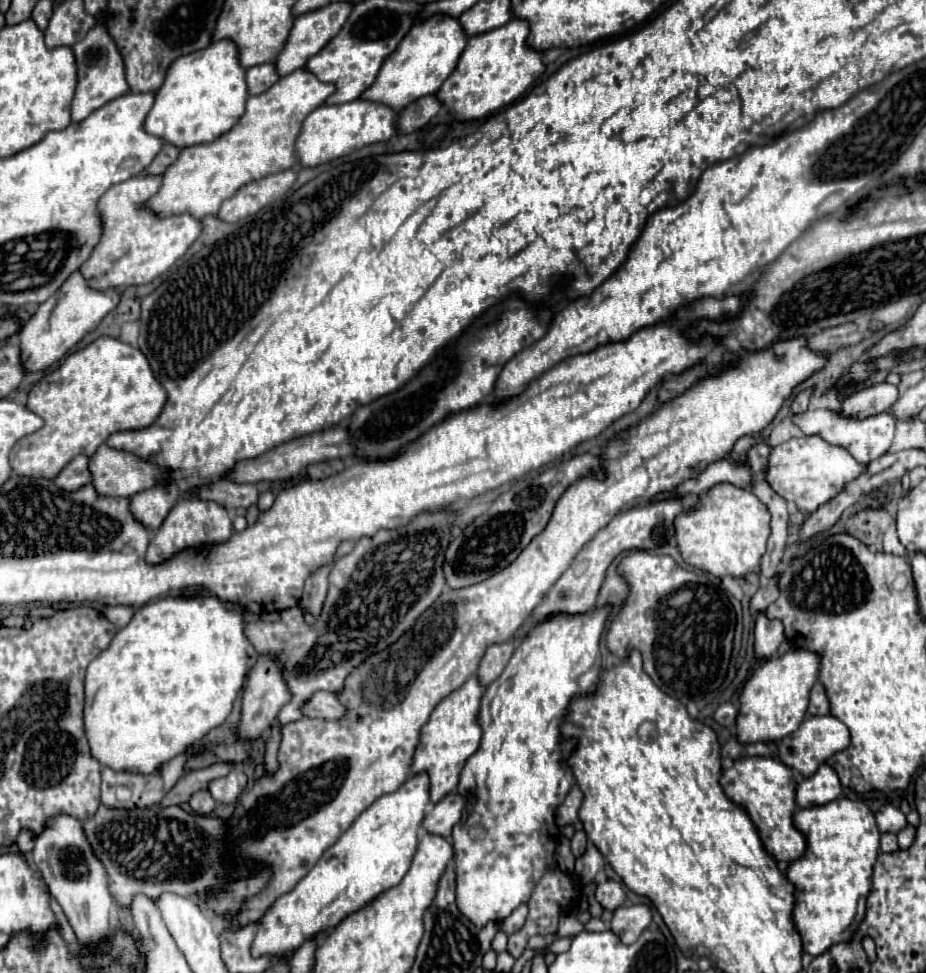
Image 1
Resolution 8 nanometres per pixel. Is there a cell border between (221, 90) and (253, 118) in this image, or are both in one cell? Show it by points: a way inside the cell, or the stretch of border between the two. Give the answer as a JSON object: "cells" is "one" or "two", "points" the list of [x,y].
{"cells":"two","points":[[181,150],[194,145],[211,143],[220,135],[233,129],[238,119],[245,113],[246,99],[249,96]]}

